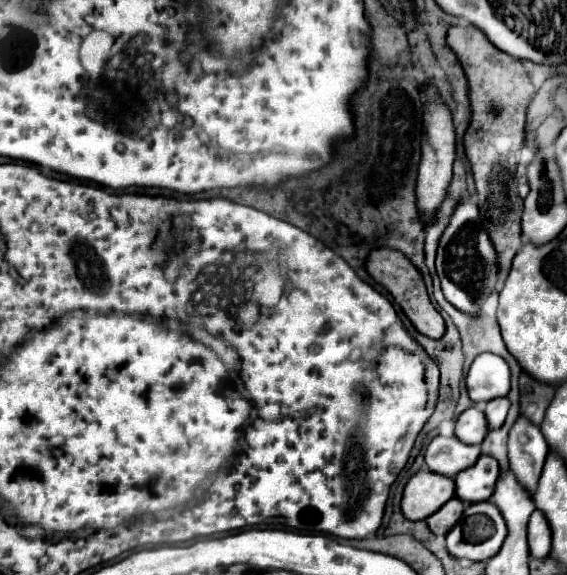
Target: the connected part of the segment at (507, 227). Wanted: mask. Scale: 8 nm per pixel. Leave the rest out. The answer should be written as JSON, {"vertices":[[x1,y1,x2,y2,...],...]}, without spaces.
{"vertices":[[472,25,450,27,446,35,446,45,456,53,468,79,472,119,462,141,476,181,482,225,494,245,498,269,500,273,506,273,510,269,514,255,524,245,520,231,524,201,516,189,514,169,518,165,516,155,524,143,524,115,534,95,534,85,530,83,530,77,518,59,496,49,488,41,488,37,480,29,474,29]]}

